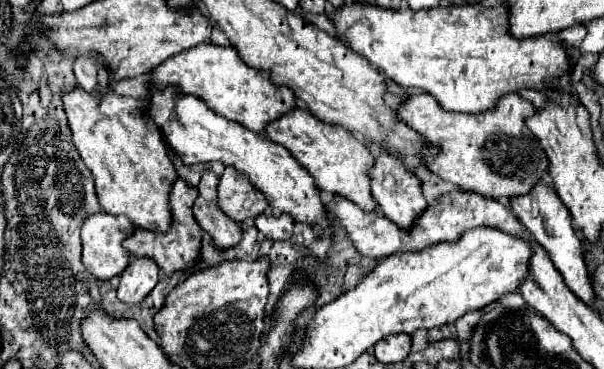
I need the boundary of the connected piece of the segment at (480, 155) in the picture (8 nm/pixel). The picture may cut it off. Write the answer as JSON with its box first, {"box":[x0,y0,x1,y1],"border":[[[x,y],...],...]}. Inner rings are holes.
{"box":[397,93,549,199],"border":[[[517,93],[505,95],[495,109],[475,115],[443,111],[431,95],[409,95],[407,103],[397,109],[399,119],[419,131],[429,143],[441,147],[439,157],[429,163],[431,173],[459,185],[463,191],[475,191],[491,199],[527,195],[549,169],[545,151],[525,123],[535,113],[537,107]]]}

